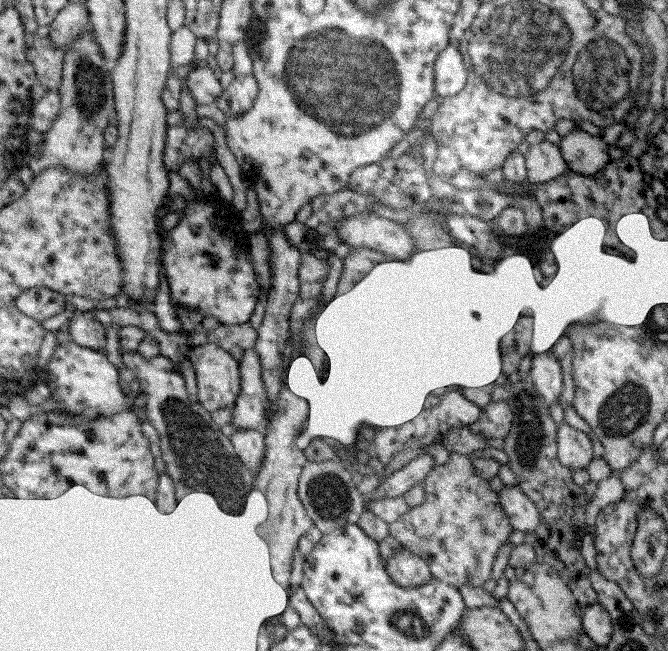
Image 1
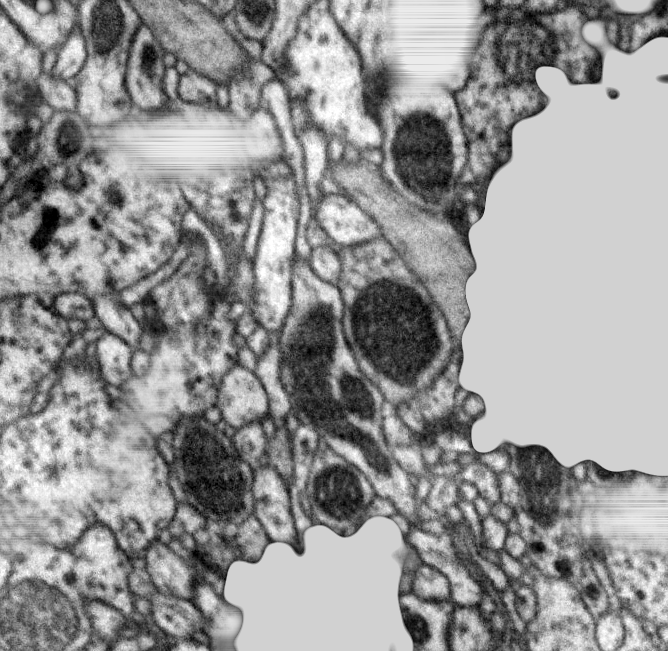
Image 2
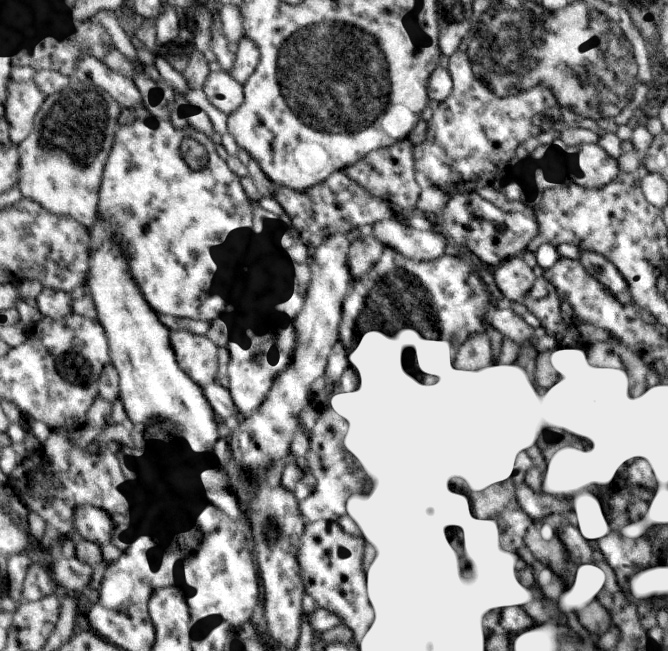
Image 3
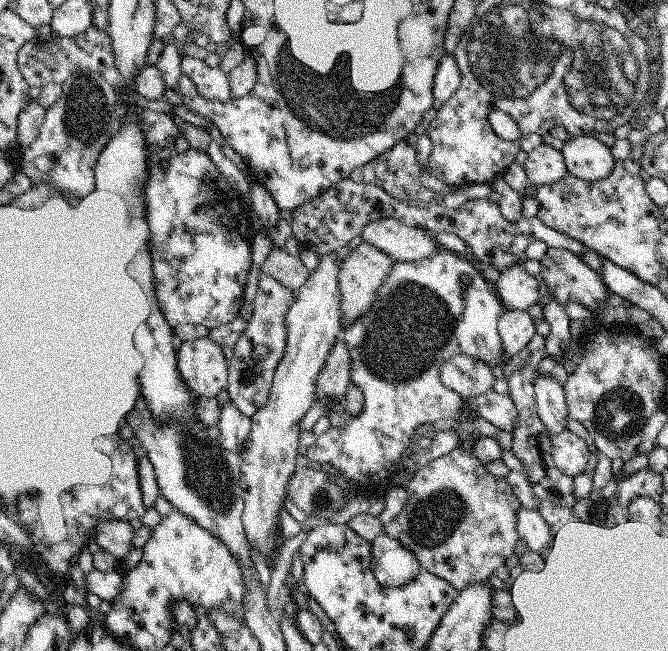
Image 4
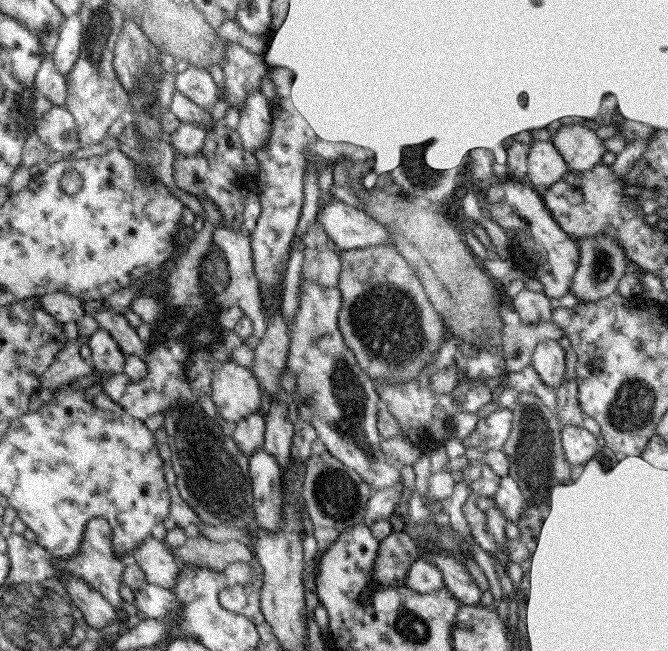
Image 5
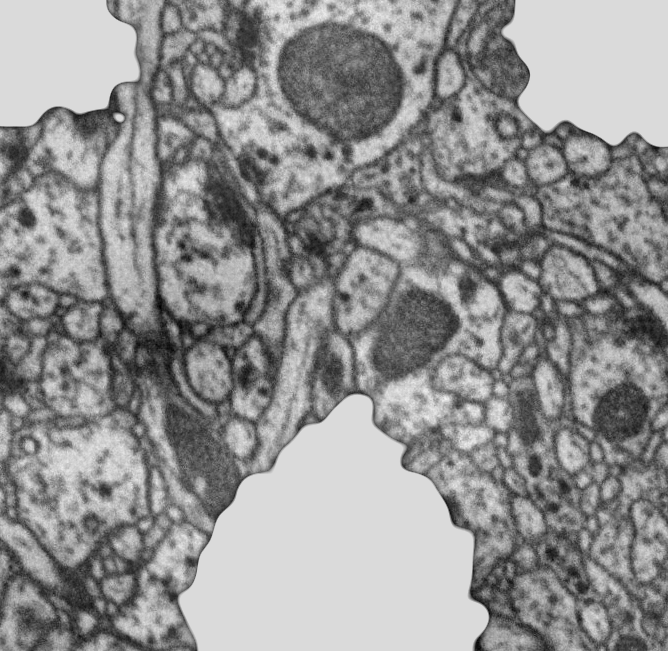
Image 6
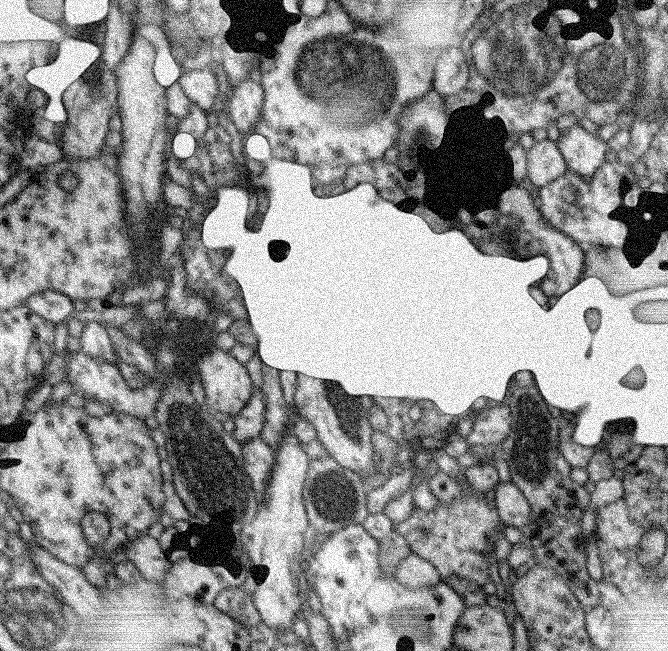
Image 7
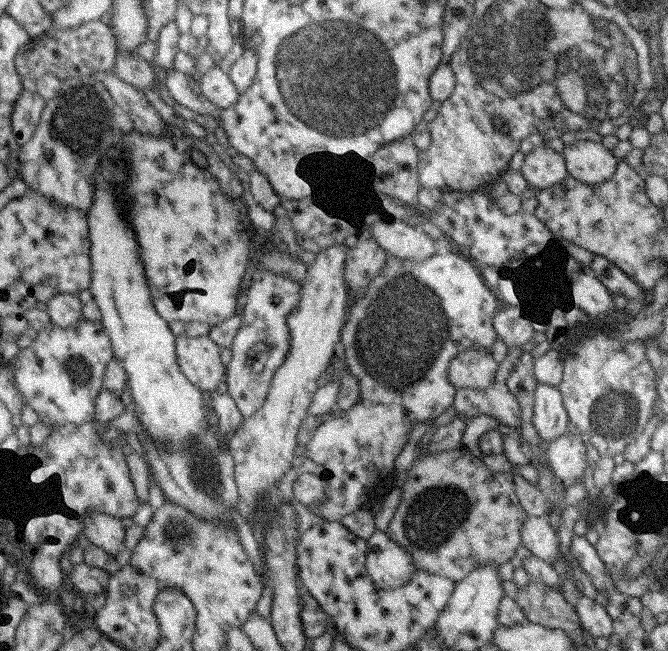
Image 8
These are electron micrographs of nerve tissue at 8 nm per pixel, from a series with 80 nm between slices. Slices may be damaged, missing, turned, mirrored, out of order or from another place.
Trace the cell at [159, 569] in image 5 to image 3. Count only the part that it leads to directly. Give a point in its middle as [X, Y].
[95, 525]

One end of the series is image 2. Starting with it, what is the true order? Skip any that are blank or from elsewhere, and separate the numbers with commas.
2, 5, 7, 1, 6, 4, 8, 3

